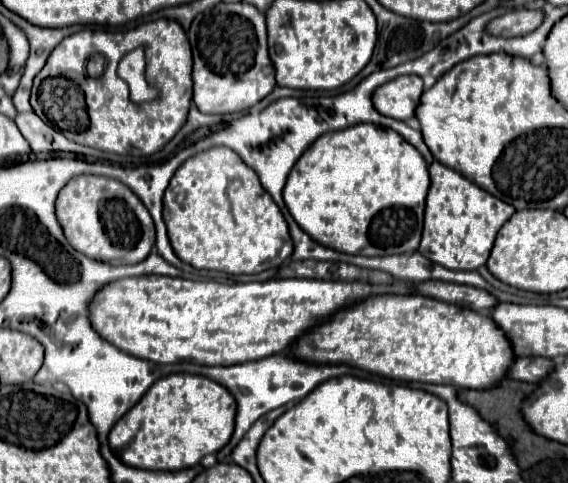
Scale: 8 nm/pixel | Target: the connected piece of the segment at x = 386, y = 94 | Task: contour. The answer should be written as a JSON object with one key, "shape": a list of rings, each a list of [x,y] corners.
{"shape":[[[399,76],[373,94],[373,104],[383,116],[405,122],[415,116],[421,94],[423,80],[419,76]]]}

